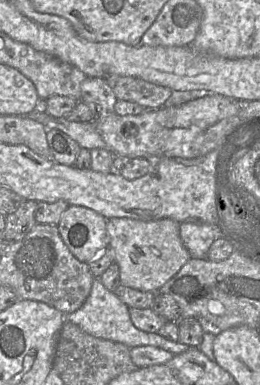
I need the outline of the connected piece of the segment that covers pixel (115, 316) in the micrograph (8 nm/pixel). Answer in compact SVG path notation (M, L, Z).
M94 278L90 295L87 298L86 302L83 304L83 306L77 311L71 314L65 315L65 322L66 321L77 325L84 332L88 333L91 336L117 342L117 343L121 343L121 344L128 346L129 348L134 348L137 346L155 346L163 350L166 350L168 352L171 352L174 355L183 353L189 348L199 348L199 347L189 347L188 345L182 344L179 341L178 342L170 341L162 337L158 333L147 333L147 332L137 329L131 321L128 306L125 303L123 303L123 301L121 301L114 292L111 292L108 289L106 289L99 278Z

